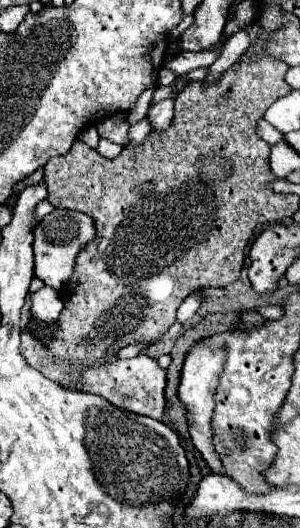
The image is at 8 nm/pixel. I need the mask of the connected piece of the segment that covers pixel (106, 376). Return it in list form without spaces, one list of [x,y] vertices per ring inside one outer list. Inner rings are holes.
[[[140,353],[132,359],[118,359],[114,363],[110,363],[108,367],[88,367],[82,373],[82,391],[100,395],[104,399],[108,399],[110,403],[114,403],[116,407],[122,407],[126,411],[138,413],[138,415],[146,415],[152,419],[160,419],[164,413],[164,387],[166,387],[166,371],[158,367],[156,359]]]

